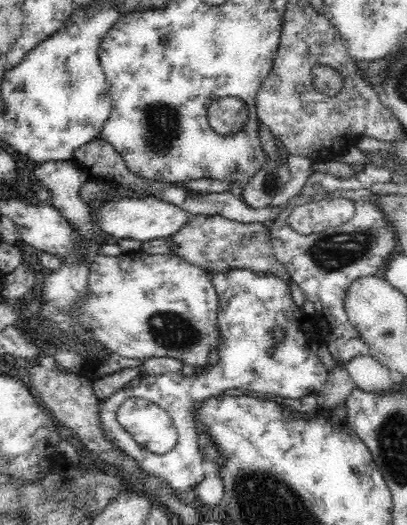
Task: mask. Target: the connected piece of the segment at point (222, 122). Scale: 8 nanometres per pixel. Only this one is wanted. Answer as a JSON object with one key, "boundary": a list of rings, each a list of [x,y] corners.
{"boundary":[[[226,96],[218,98],[208,106],[208,123],[221,136],[239,132],[247,122],[247,104],[245,101]]]}

